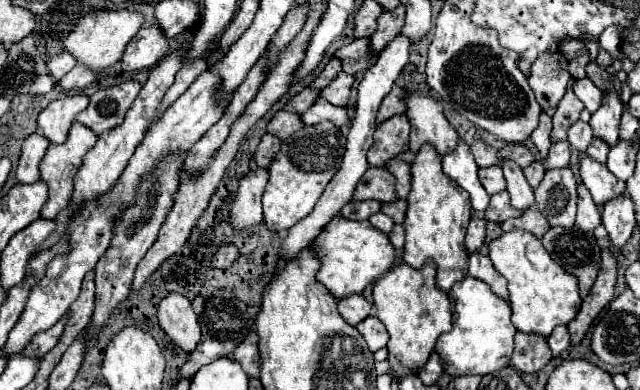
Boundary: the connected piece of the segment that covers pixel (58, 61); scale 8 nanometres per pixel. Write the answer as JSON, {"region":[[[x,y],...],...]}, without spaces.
{"region":[[[61,52],[57,56],[53,56],[49,62],[47,62],[47,68],[51,72],[51,76],[55,80],[61,80],[77,62],[73,62],[73,56],[69,56],[67,52]]]}

